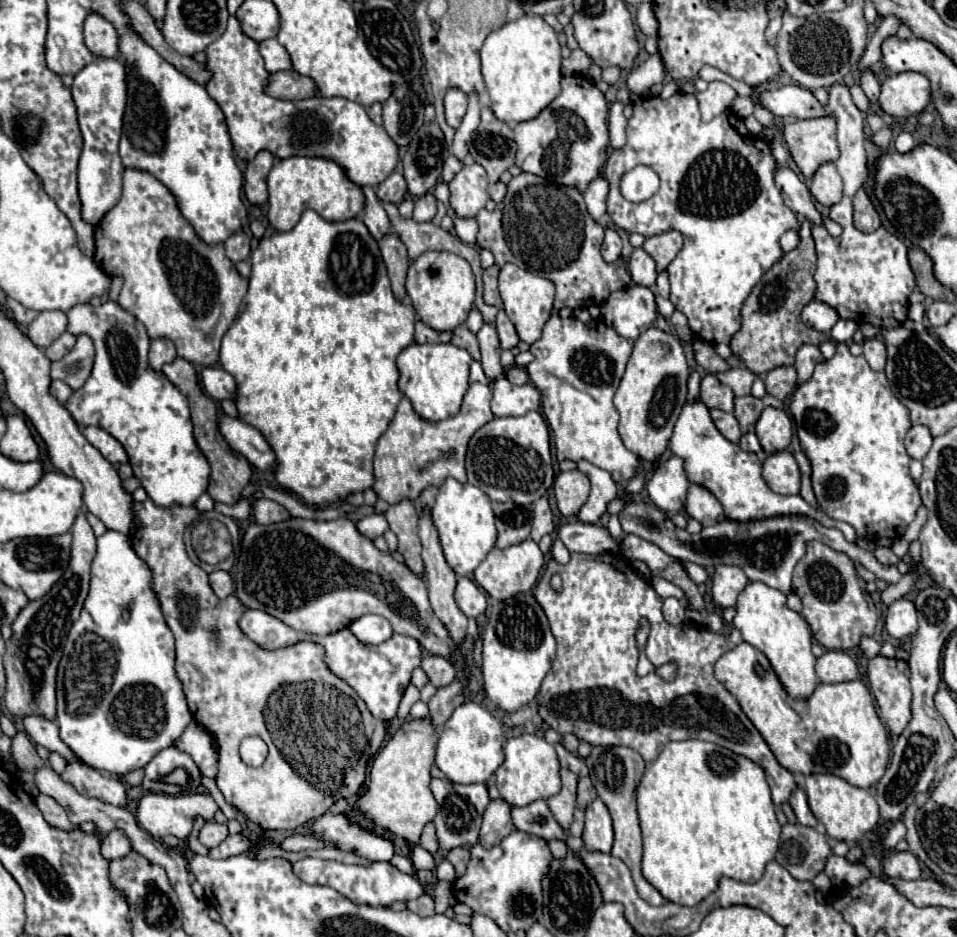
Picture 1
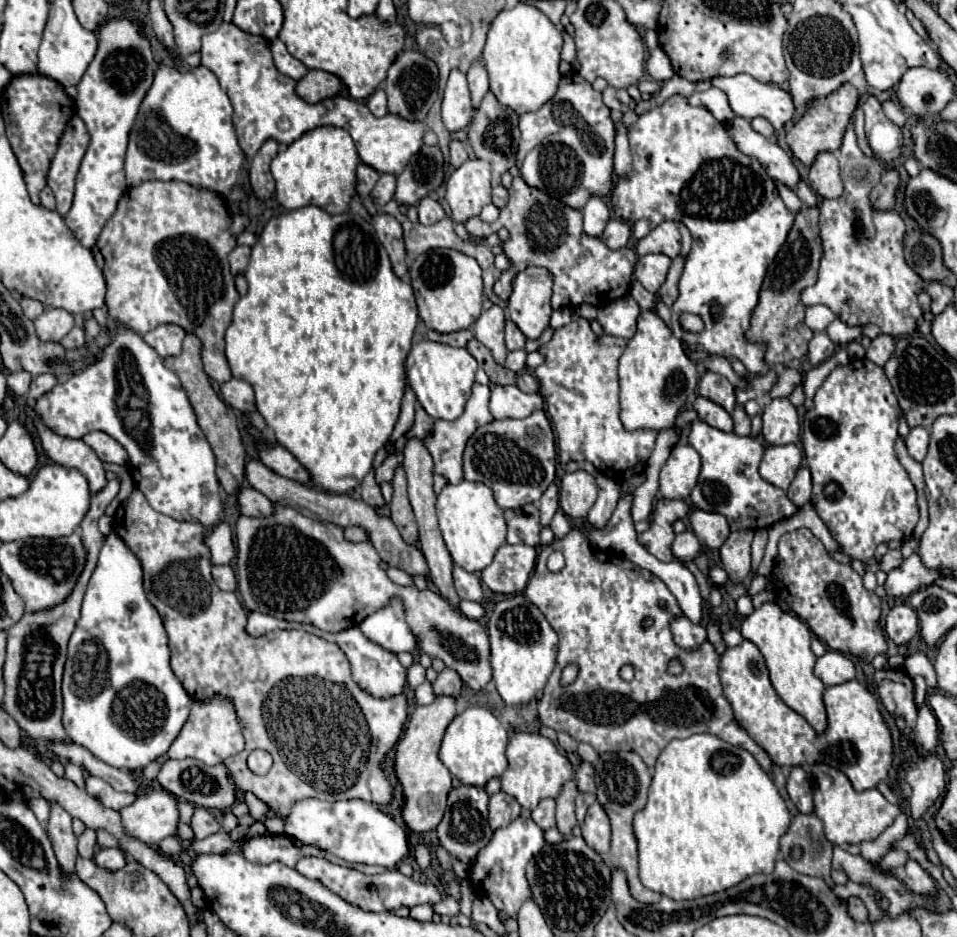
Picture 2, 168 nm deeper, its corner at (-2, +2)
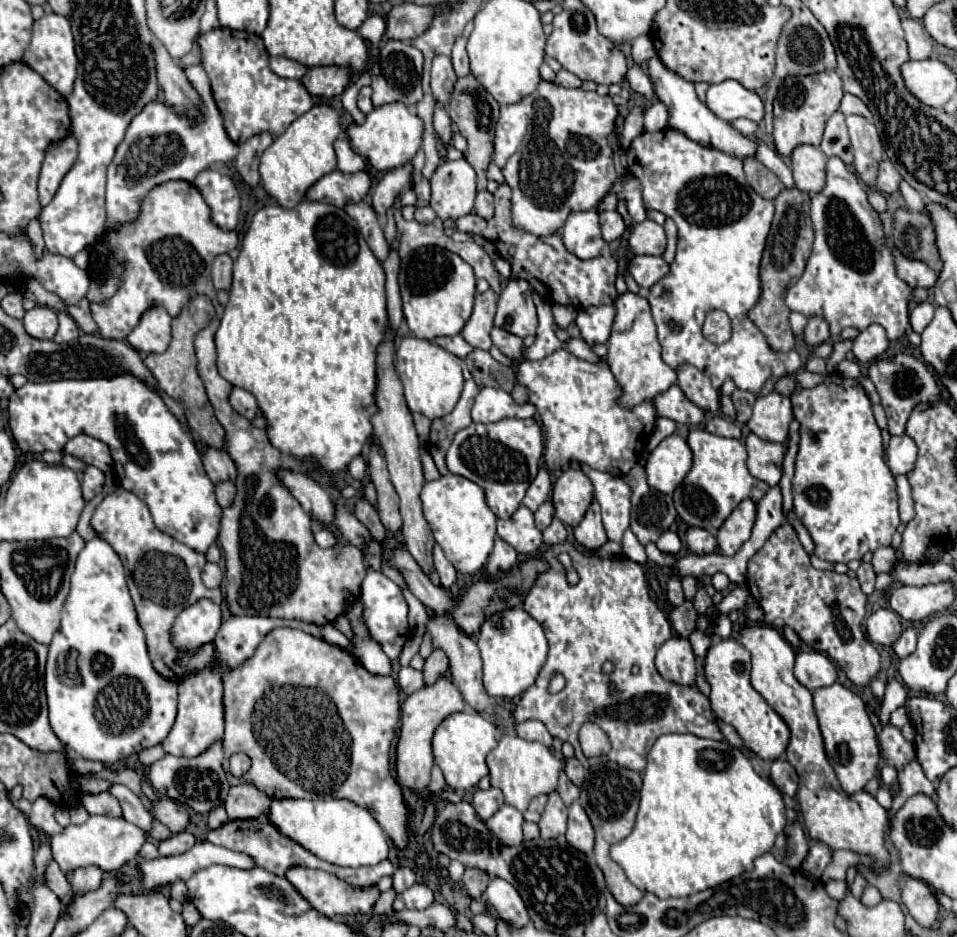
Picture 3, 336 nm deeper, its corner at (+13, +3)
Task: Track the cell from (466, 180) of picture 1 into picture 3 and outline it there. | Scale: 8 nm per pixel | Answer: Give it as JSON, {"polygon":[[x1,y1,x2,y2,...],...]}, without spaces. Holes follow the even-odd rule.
{"polygon":[[464,158,456,162,446,160,442,166,438,166,430,178,430,186,430,208,440,220,456,220,472,212,476,196,476,172]]}

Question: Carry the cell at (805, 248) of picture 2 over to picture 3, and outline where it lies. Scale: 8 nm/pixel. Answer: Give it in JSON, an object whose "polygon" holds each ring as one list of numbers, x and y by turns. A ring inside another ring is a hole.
{"polygon":[[796,186,794,188,782,188,780,194,774,198,774,208,776,208,776,214,774,214,772,230,770,230,770,236,768,236,768,242,766,242,762,266,760,266,762,296,760,296,758,304,748,314,750,314,750,320,762,330,762,334,766,336,768,344,774,350,788,352,788,350,794,348,794,334,792,334,790,324,788,324,790,310,784,306,784,294,786,294,788,284,802,276,806,260,812,252,814,228,812,228,812,220,808,216,810,196,802,190,798,190]]}

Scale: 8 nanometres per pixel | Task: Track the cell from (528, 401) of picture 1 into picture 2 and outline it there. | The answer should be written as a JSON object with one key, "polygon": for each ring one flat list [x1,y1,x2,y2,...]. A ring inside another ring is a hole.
{"polygon":[[493,385,491,387,491,415,495,419,523,419,535,409,543,407,539,393,523,393,517,385]]}

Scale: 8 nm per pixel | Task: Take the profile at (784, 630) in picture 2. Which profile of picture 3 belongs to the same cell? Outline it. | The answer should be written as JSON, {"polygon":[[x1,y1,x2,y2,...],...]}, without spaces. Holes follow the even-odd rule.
{"polygon":[[746,626,740,632,740,642,748,648,748,652,752,654,752,686,754,690,774,708,776,714,780,714,780,718,788,724,790,730,790,742,786,748,786,760,796,768,798,772,798,804,800,804,800,812,804,818,804,824,808,828,810,838,824,842,826,846,830,846,832,850,838,848,846,848,852,850,856,854,864,854,868,856,870,862,870,870,884,870,890,866,890,852,884,844,884,832,888,826,888,812,876,802,874,796,870,796,868,792,860,790,856,794,846,794,840,784,838,778,834,774,834,768,830,766,826,752,824,752,824,742,822,742,822,734,818,728,818,720,814,714,814,706,812,706,812,692,808,688,804,688,792,674,794,668,794,652,790,648,790,644,784,640,784,636,768,626]]}

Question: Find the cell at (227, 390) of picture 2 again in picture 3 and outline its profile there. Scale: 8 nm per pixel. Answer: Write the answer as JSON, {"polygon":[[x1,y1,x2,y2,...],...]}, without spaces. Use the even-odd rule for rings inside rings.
{"polygon":[[232,388,232,392,230,392,230,404,232,404,232,408,236,412,240,412,248,420,254,420,254,416,258,414,258,402,256,402,256,398,250,392,242,390,242,388]]}

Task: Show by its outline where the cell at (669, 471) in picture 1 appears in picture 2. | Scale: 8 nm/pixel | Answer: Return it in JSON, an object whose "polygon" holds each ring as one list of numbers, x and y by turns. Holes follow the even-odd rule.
{"polygon":[[677,443,661,469,659,493,663,499,687,501,701,469,699,453,691,445]]}

